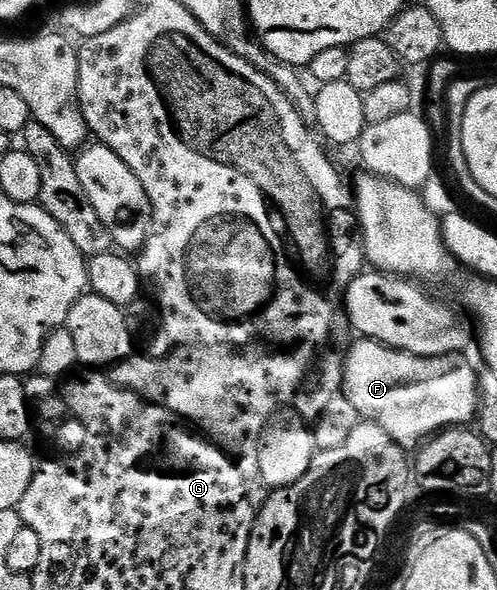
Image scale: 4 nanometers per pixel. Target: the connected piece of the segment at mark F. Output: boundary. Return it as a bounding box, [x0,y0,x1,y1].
[343,338,481,449]

